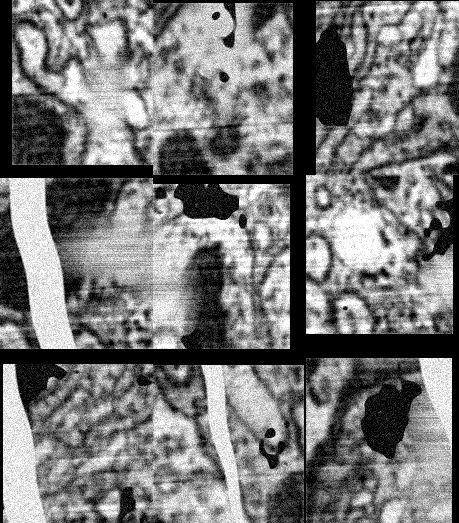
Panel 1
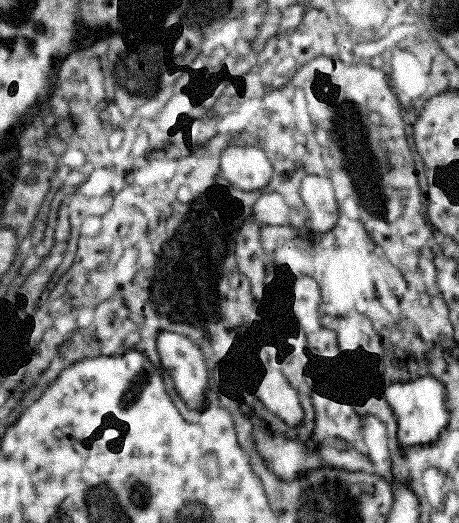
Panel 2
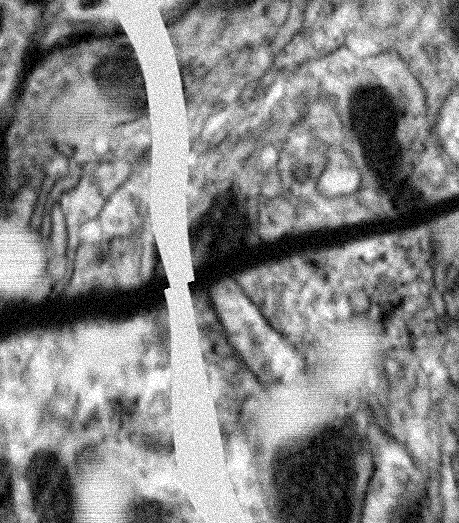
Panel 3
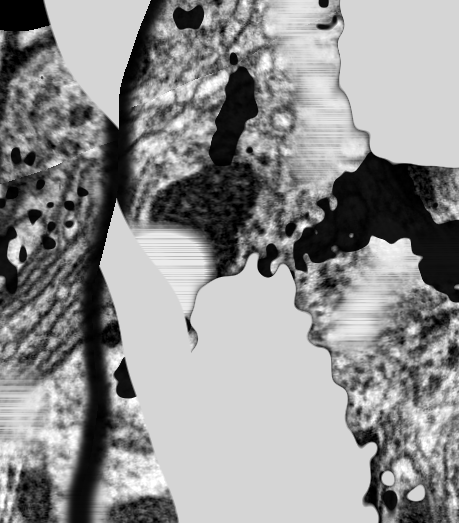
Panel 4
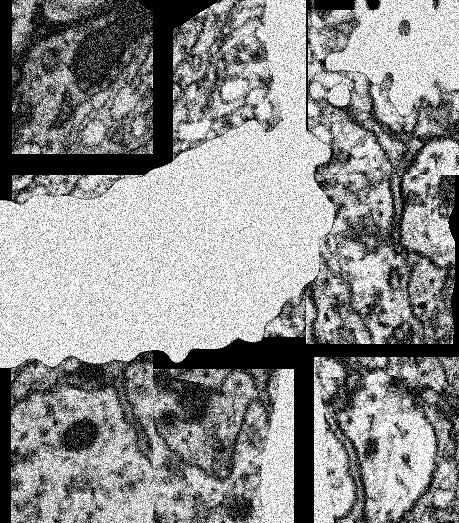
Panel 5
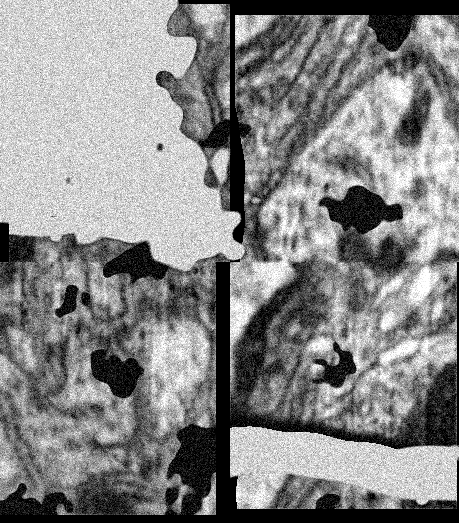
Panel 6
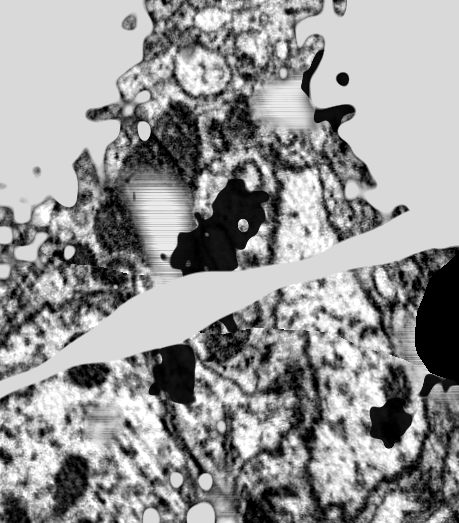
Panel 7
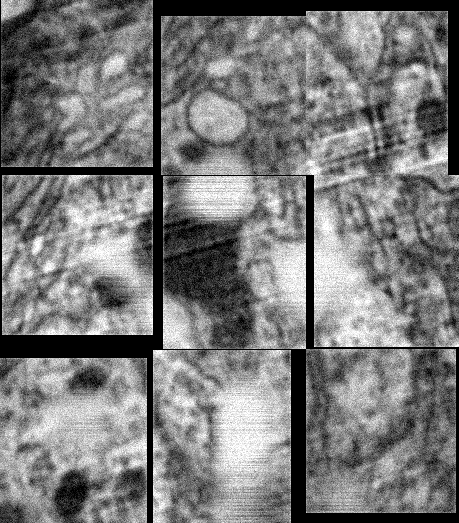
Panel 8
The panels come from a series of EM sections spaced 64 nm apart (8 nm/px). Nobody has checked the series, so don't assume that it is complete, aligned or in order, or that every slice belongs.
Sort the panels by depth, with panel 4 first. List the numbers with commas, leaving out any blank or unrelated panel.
4, 3, 1, 2, 6, 5, 8, 7

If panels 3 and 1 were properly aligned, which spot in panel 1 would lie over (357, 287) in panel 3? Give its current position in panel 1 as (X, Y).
(359, 302)

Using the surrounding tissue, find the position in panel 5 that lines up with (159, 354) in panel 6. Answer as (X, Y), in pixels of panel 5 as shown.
(384, 449)

